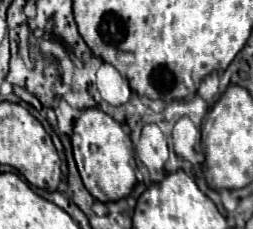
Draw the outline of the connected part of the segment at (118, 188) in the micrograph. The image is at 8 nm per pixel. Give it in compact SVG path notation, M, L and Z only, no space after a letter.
M88 108L75 122L71 135L74 160L83 184L100 202L126 198L136 184L136 160L130 130L100 108Z

